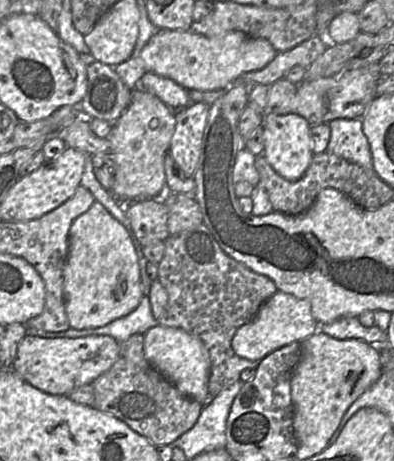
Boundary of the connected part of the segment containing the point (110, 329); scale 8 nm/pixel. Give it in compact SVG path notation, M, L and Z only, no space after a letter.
M144 296L139 305L128 315L118 318L103 327L76 330L71 327L61 332L46 332L38 329L27 329L27 335L43 338L79 338L90 335L108 335L117 342L126 341L131 335L145 334L150 328L158 325L151 310L148 296Z

